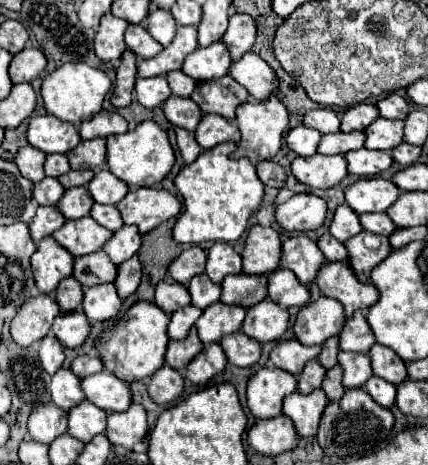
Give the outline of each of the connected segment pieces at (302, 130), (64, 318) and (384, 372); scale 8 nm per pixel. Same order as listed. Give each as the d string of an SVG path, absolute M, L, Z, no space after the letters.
M298 126L292 128L286 136L286 144L290 150L294 150L298 156L314 156L318 150L322 134L316 132L314 128L306 128L306 126Z
M82 310L60 314L54 320L52 332L66 348L80 348L90 334L90 322Z
M374 344L368 356L372 358L372 368L374 368L376 376L380 376L392 384L400 384L408 378L404 360L400 360L400 356L396 356L396 352L392 352L390 348L386 348L382 344Z

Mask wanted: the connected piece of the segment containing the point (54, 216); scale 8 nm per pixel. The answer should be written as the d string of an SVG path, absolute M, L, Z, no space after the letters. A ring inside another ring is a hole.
M40 206L30 222L30 234L34 242L40 242L44 236L54 234L58 228L62 228L62 224L66 222L66 218L60 214L60 210L56 206Z

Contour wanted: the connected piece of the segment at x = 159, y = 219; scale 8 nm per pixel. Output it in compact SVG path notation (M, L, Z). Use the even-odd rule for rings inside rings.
M134 188L118 202L118 210L124 224L134 224L146 234L158 224L176 218L182 204L164 188Z

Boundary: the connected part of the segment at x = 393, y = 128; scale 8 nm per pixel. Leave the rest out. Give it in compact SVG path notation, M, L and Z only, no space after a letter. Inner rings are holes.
M378 118L366 128L366 148L371 150L392 150L404 142L404 122Z

